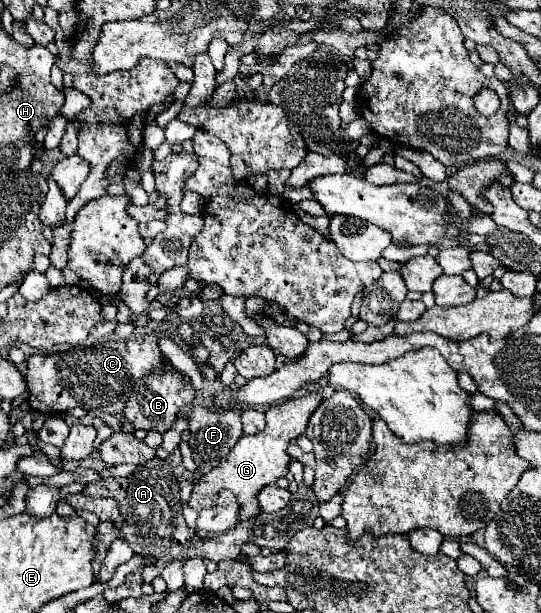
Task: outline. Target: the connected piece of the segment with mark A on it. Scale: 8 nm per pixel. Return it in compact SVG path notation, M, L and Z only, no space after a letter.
M155 456L149 462L137 466L137 470L125 478L105 478L87 484L83 490L85 496L117 500L119 512L125 518L121 528L111 522L99 522L97 552L107 552L115 538L123 538L131 550L143 558L157 558L163 562L177 560L187 542L195 536L183 518L183 502L179 496L179 480L187 478L187 474L191 478L191 472L187 472L183 466L181 456L169 456L165 460Z

